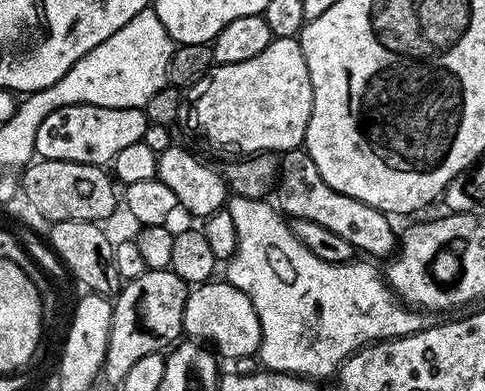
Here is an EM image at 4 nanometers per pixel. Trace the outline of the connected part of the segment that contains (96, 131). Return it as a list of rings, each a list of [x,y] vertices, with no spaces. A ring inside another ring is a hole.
[[[66,105],[54,109],[42,125],[38,125],[38,137],[34,137],[36,155],[50,161],[74,161],[89,163],[95,167],[111,164],[122,149],[143,143],[150,122],[149,112],[142,107],[114,109],[98,105]]]

